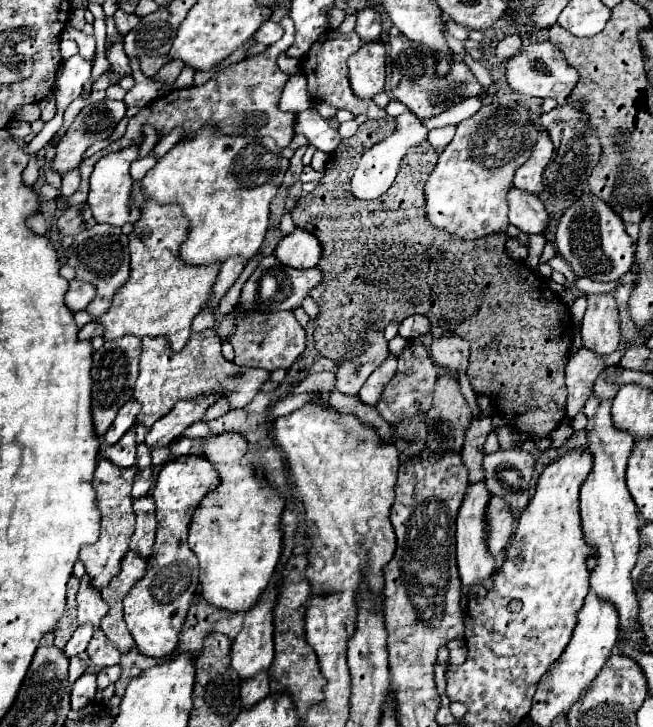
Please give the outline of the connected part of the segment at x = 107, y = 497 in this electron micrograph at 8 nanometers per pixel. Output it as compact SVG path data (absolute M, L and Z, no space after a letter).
M101 458L97 464L97 472L93 476L93 486L99 492L97 504L103 512L101 534L95 544L83 546L79 552L79 558L83 560L87 574L95 588L107 586L109 580L121 572L121 556L129 550L129 540L135 530L135 512L133 512L133 500L131 500L131 486L133 486L135 474L137 474L137 466L121 468L121 466L115 466L113 462L109 462L107 458Z

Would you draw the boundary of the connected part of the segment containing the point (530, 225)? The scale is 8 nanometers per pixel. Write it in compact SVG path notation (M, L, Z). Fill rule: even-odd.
M513 188L509 194L509 222L517 226L525 234L543 234L547 230L549 212L543 202L535 196L527 196L527 192L519 192Z

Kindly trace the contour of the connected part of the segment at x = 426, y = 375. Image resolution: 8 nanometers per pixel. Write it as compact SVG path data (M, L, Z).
M411 340L409 346L405 348L405 352L399 356L399 368L397 374L393 376L393 380L387 384L383 398L379 400L379 404L375 406L377 412L389 422L395 424L403 418L411 418L419 412L427 412L431 408L431 398L433 398L433 386L437 380L437 366L431 360L429 352L425 350L425 346L419 340Z

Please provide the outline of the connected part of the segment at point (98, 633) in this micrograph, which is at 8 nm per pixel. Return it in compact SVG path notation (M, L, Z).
M95 630L95 636L87 646L87 654L91 662L95 662L99 668L119 664L119 658L121 658L121 652L107 640L103 630Z

